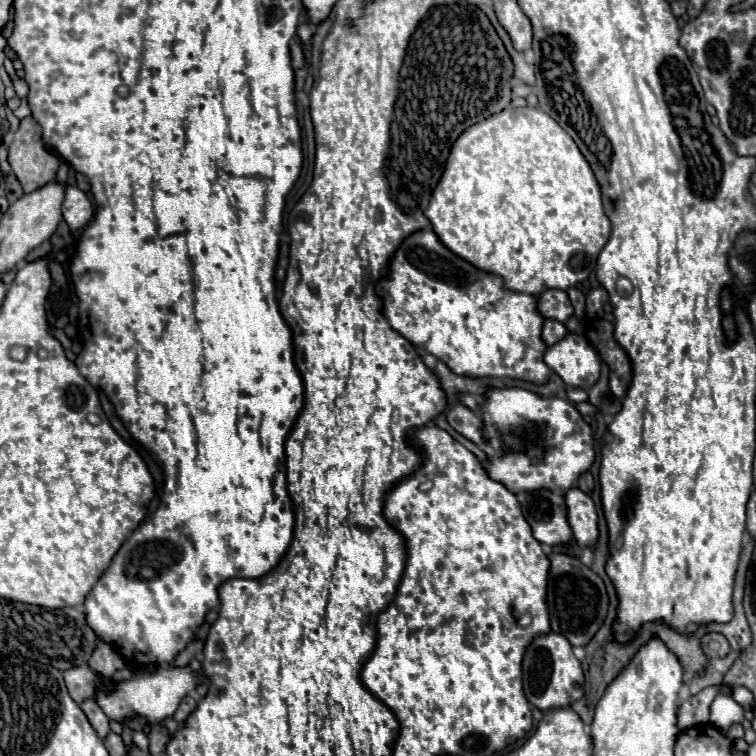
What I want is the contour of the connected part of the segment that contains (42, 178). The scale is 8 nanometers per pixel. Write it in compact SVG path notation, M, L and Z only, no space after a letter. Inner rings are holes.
M24 118L20 122L20 128L16 130L8 152L8 162L24 192L34 192L54 182L60 160L44 148L42 130L34 118Z

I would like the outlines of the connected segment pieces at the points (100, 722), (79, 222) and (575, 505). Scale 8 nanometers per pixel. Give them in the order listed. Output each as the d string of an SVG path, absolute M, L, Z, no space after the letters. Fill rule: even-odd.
M88 698L80 704L82 712L86 714L88 722L92 724L92 728L96 730L96 734L104 740L110 734L110 720L106 718L106 714L100 710L100 706L94 702L94 698Z
M68 186L66 198L62 204L62 214L64 214L64 220L68 222L68 226L72 230L78 230L88 224L88 220L94 214L94 208L92 208L92 202L88 200L88 196L78 186Z
M570 488L566 492L566 506L568 506L568 524L574 532L574 538L582 546L592 546L598 538L598 516L594 502L588 494L580 488Z

